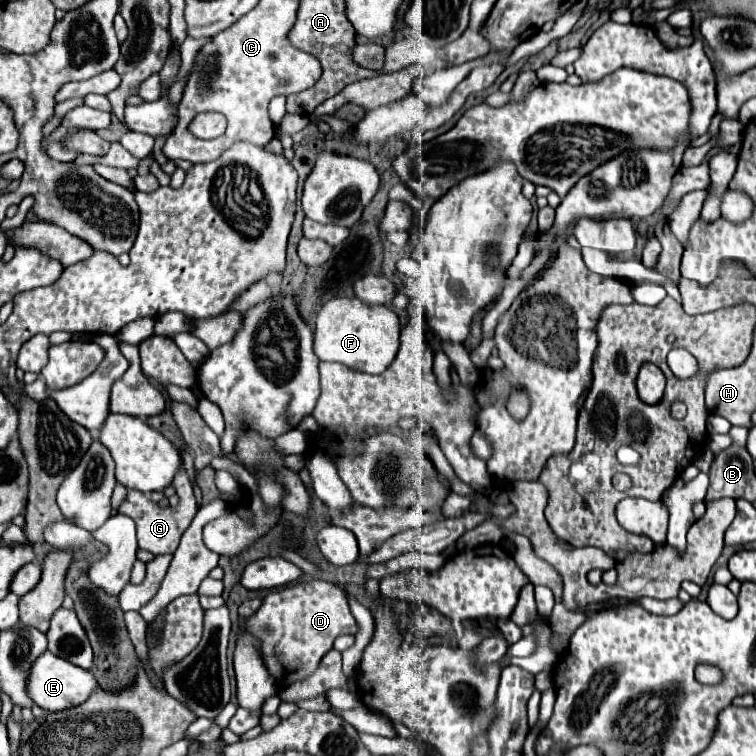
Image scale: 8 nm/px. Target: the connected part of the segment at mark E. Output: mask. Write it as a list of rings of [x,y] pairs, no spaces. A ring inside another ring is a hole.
[[[45,652],[33,664],[27,688],[29,688],[29,696],[33,698],[37,706],[49,712],[61,712],[65,708],[83,704],[93,694],[93,690],[99,688],[99,682],[91,670],[81,670],[79,666],[73,666],[71,662],[65,662],[63,658],[57,658],[55,654]]]

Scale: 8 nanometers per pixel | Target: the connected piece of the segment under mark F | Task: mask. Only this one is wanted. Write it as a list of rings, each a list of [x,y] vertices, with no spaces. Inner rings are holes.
[[[410,281],[410,297],[407,321],[399,323],[397,314],[387,306],[369,306],[359,298],[333,298],[317,314],[315,328],[315,354],[325,362],[339,362],[353,370],[367,374],[381,374],[397,356],[401,332],[413,320],[413,281]]]

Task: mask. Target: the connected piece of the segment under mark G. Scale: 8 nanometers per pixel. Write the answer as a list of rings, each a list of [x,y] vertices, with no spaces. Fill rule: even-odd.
[[[185,470],[175,476],[175,488],[177,488],[177,496],[179,496],[177,508],[171,508],[171,506],[169,508],[159,508],[153,500],[149,500],[147,494],[137,492],[137,490],[129,490],[125,502],[119,508],[121,514],[135,520],[139,548],[143,548],[151,554],[173,554],[179,546],[181,534],[187,530],[193,516],[197,514],[197,500],[193,496],[193,488],[191,488],[191,482],[189,482],[189,476],[187,476]]]

